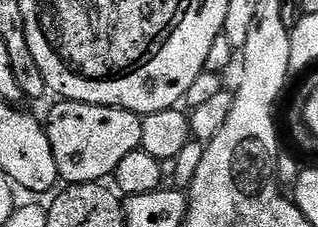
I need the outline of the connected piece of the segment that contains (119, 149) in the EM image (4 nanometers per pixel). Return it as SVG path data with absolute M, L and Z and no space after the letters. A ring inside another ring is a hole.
M59 99L57 103L44 116L44 127L52 146L52 158L56 158L59 181L67 185L109 181L120 161L141 149L142 117L135 112L75 100Z

